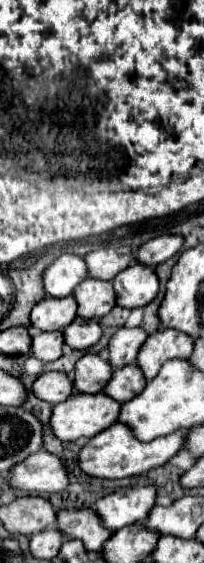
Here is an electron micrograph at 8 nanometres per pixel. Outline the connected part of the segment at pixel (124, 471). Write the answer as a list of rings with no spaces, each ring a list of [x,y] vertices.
[[[119,421],[111,425],[109,429],[101,431],[97,437],[89,439],[89,443],[81,449],[79,465],[85,473],[93,477],[101,477],[101,479],[133,477],[133,475],[141,475],[149,469],[165,465],[173,455],[177,455],[177,451],[183,449],[185,441],[187,441],[187,431],[177,431],[177,433],[171,433],[169,437],[159,437],[145,443],[133,435],[133,429],[129,425]]]

